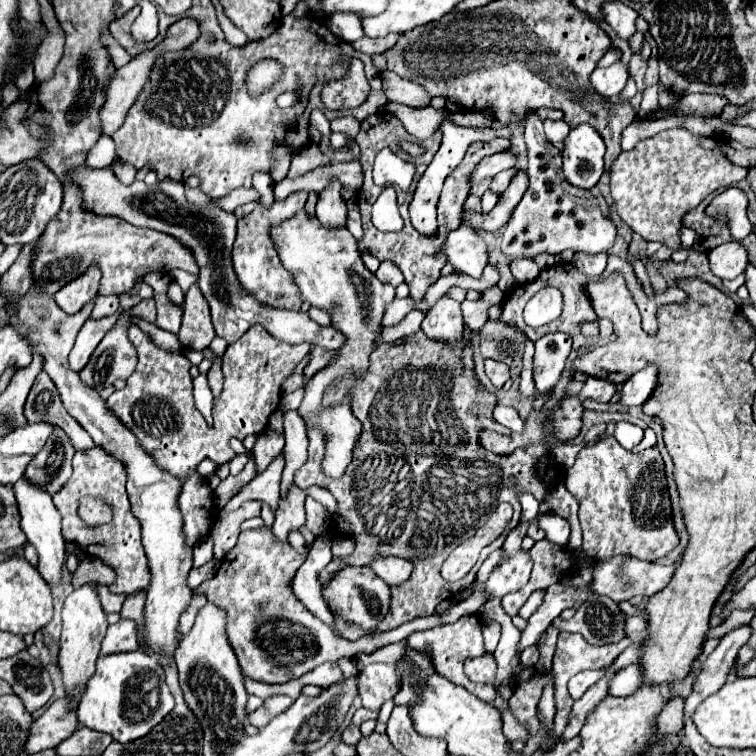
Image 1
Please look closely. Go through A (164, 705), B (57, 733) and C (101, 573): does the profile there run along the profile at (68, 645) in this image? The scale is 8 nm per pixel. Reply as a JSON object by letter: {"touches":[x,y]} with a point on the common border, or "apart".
{"A":{"touches":[87,683]},"B":{"touches":[69,704]},"C":{"touches":[84,584]}}

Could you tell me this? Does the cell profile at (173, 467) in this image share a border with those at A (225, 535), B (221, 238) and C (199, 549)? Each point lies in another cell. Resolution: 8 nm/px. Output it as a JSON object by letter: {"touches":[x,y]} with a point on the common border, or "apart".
{"A":{"touches":[214,524]},"B":{"touches":[270,335]},"C":{"touches":[201,540]}}

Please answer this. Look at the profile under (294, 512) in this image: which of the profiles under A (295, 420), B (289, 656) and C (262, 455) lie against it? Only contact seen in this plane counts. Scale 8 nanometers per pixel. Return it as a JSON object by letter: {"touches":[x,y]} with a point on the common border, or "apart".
{"A":{"touches":[287,489]},"B":{"touches":[276,536]},"C":"apart"}

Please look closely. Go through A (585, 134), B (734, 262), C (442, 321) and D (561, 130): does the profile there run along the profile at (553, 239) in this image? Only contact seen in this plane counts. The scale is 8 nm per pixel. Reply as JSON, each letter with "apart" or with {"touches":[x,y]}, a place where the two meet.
{"A":{"touches":[564,178]},"B":"apart","C":"apart","D":{"touches":[546,136]}}

